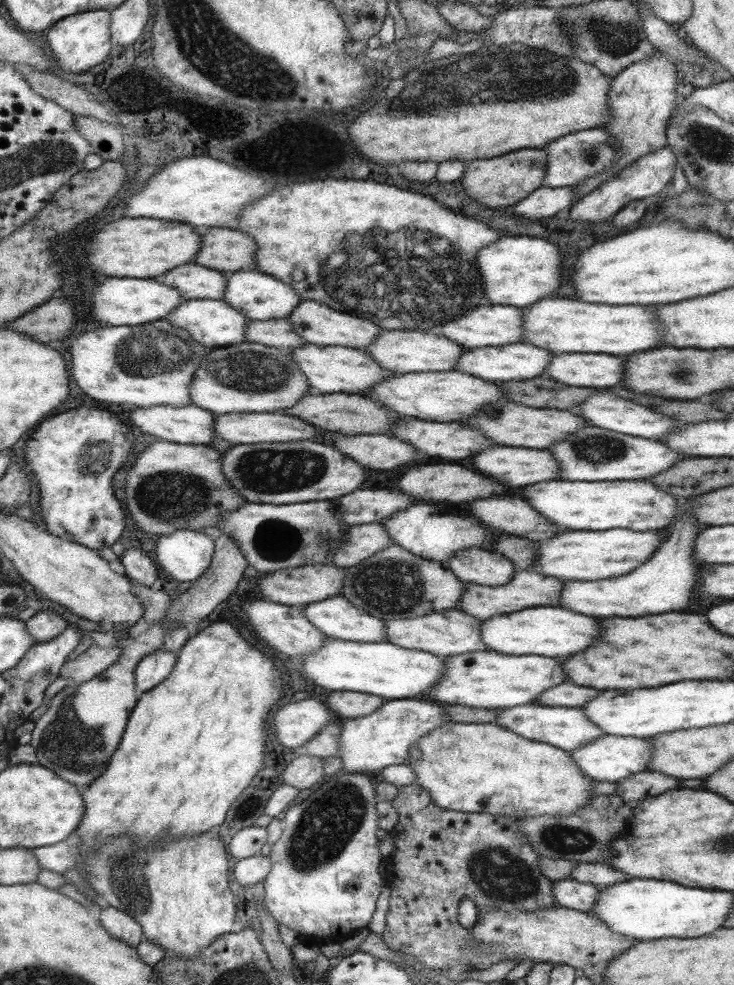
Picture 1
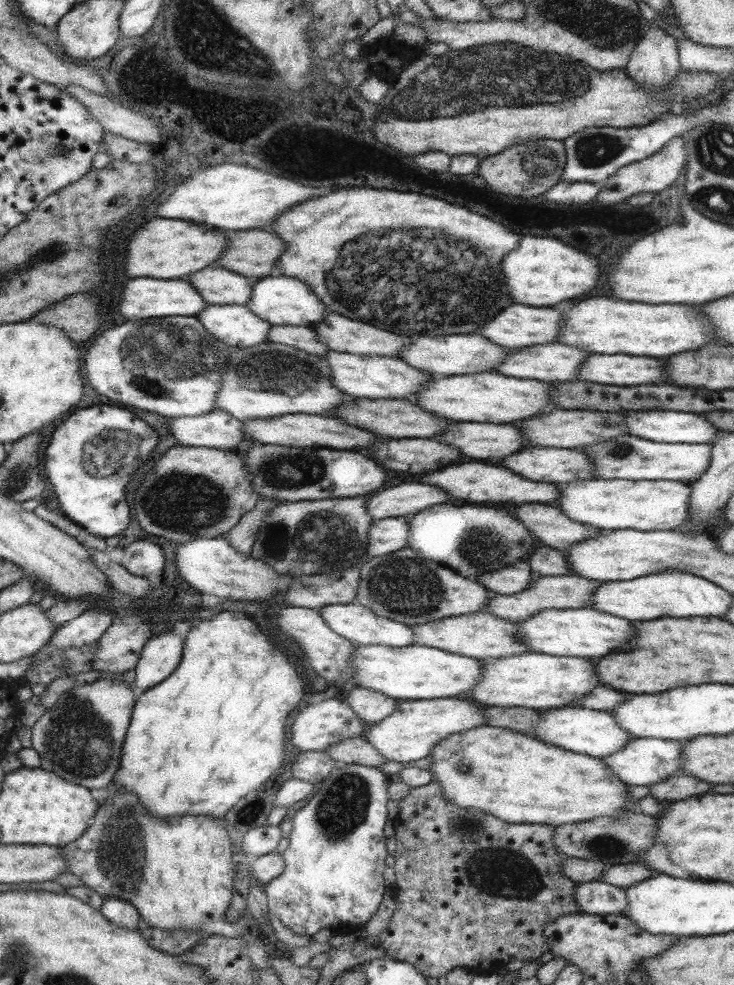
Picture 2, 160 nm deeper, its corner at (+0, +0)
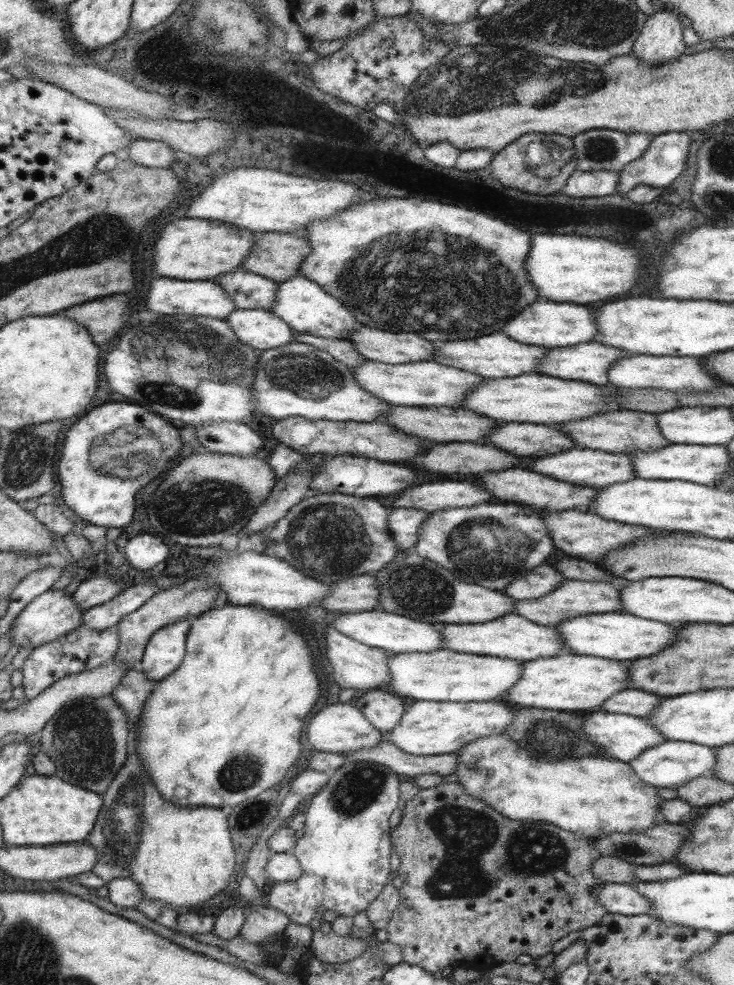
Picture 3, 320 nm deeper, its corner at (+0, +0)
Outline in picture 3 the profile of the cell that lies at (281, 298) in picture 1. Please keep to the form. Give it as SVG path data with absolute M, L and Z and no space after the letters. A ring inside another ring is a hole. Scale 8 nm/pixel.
M301 274L277 284L276 300L267 311L276 313L296 333L307 333L321 338L345 339L350 332L361 326L342 301L324 292L319 285Z

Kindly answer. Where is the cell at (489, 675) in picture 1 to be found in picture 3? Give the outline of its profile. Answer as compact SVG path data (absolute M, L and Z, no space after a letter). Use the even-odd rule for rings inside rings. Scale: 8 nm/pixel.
M563 651L557 656L524 661L520 680L504 694L502 702L507 702L517 707L542 708L576 713L597 711L600 710L600 707L603 708L605 700L615 695L616 692L623 689L632 689L632 685L629 684L629 672L627 672L629 664L625 664L625 662L597 658L596 656L575 655L567 651Z

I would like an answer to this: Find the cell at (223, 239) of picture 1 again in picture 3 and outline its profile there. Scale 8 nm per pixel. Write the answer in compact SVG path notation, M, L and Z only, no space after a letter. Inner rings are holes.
M252 233L254 245L241 269L267 277L277 284L299 274L300 264L312 252L307 238L298 233Z

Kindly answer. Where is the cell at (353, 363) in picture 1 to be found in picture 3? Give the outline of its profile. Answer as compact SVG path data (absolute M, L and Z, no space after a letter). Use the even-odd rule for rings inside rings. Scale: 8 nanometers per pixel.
M365 360L351 368L355 380L373 396L395 406L455 408L483 378L433 360L405 364L383 364Z

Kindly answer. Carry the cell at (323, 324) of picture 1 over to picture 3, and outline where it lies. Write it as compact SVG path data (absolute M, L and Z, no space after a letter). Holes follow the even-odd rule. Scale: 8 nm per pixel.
M360 326L350 332L349 341L365 360L383 364L405 364L431 361L437 346L412 332L385 332Z

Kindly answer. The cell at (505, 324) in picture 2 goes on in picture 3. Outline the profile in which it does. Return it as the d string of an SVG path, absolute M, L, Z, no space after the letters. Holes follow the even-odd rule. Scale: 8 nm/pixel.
M537 300L537 304L531 304L524 308L517 316L513 317L504 327L503 331L513 340L523 344L530 344L546 349L563 348L589 342L598 332L596 312L594 306L578 304L557 304L557 301Z

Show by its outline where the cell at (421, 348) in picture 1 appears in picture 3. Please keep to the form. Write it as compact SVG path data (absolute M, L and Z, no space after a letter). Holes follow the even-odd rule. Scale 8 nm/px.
M499 331L473 339L451 340L438 344L432 360L483 378L495 379L535 373L545 355L545 347L523 344Z

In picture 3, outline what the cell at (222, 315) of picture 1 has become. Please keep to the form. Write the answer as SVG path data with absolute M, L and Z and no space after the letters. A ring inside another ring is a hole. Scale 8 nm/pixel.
M235 309L226 321L243 344L261 352L283 347L296 340L297 333L276 313L265 309Z

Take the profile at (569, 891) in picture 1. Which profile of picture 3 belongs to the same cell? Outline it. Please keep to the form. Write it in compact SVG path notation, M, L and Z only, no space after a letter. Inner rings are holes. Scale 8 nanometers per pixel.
M602 883L595 888L595 896L607 913L633 916L652 912L652 904L639 896L632 884Z

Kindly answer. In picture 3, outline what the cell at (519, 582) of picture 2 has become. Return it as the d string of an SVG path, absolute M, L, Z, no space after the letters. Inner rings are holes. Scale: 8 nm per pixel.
M543 563L508 584L501 592L516 601L533 600L553 592L562 581L563 577L557 569Z

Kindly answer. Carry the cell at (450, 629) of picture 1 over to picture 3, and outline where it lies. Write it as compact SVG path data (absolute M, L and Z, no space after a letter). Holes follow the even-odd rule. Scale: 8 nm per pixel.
M511 615L479 624L447 624L440 625L441 640L444 649L453 652L472 653L479 656L507 657L520 661L535 660L547 656L557 656L567 651L567 646L561 644L557 632L549 625L533 624L524 617Z

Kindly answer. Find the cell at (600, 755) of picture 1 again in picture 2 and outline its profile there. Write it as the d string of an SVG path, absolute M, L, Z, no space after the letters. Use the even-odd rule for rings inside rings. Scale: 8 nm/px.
M633 738L621 751L601 758L619 780L629 786L650 786L667 780L669 776L681 774L681 742L656 738Z

